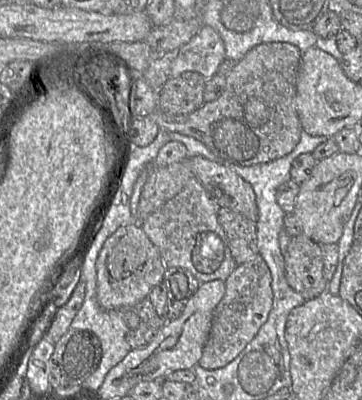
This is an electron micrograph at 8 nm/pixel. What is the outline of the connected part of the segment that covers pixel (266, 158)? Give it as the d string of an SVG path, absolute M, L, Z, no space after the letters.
M286 42L264 43L252 48L235 67L226 75L226 86L223 94L215 101L204 102L197 110L187 115L170 115L157 110L153 117L161 129L167 132L178 132L193 137L202 142L206 147L221 159L239 166L251 166L258 163L267 163L289 154L299 143L302 127L296 110L296 86L300 69L302 53L296 46Z

